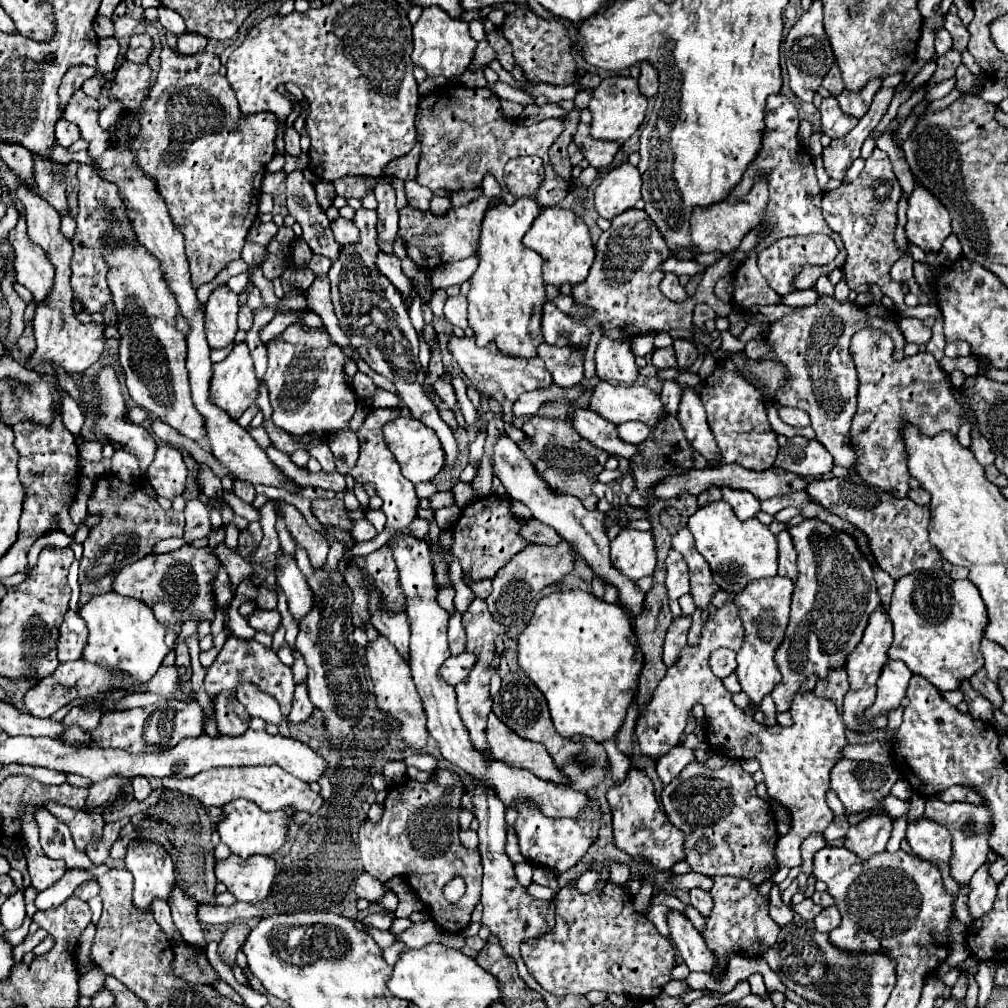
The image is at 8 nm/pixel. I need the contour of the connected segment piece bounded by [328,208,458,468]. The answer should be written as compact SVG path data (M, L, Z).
M360 208L356 210L354 216L354 226L360 230L360 242L352 248L342 248L342 256L332 264L328 278L332 284L332 304L334 312L338 316L340 328L346 332L350 338L350 344L360 352L360 358L378 374L386 376L392 380L398 388L398 396L404 400L404 404L410 408L412 416L430 426L446 452L446 468L450 468L458 456L456 440L452 430L444 424L444 420L438 414L438 408L432 404L432 400L422 392L422 382L424 382L424 370L418 362L418 334L410 322L408 308L388 284L388 278L380 276L376 270L376 210L366 210Z

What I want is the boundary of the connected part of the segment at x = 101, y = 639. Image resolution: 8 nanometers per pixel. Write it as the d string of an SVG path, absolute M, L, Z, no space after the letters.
M116 592L100 594L80 608L80 616L88 624L84 660L120 674L112 680L110 688L126 690L130 686L148 682L160 668L164 656L170 652L170 648L164 644L164 626L140 600L118 596Z

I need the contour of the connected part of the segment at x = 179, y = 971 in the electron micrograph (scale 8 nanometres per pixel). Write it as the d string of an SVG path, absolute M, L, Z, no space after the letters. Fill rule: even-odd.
M182 944L176 946L174 950L174 972L176 976L184 978L190 984L208 984L212 986L220 976L216 974L216 970L210 966L208 958L204 952L196 952L196 948L192 948L190 944Z

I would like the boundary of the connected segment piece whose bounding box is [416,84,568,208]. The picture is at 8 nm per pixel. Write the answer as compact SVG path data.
M458 84L444 88L444 92L424 96L416 116L416 130L422 136L422 156L416 182L430 190L456 192L480 188L486 174L492 174L504 186L502 172L508 160L538 154L544 160L546 176L536 200L548 208L560 204L568 194L568 182L554 172L548 156L548 148L564 130L562 120L542 120L530 126L508 120L500 110L498 96L488 88L466 88Z

